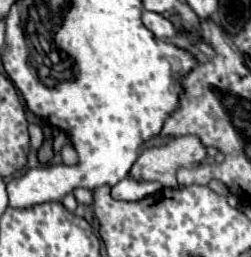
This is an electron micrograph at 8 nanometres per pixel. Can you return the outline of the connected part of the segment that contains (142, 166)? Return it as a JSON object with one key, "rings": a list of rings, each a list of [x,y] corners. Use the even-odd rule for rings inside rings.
{"rings":[[[178,136],[168,144],[144,148],[130,176],[136,180],[158,180],[162,186],[176,188],[176,170],[180,166],[204,162],[206,158],[208,150],[198,136]]]}

